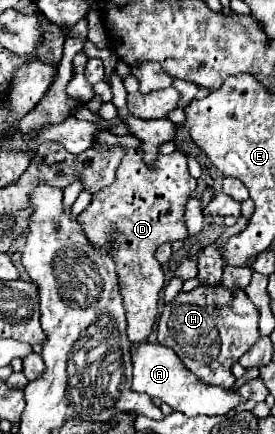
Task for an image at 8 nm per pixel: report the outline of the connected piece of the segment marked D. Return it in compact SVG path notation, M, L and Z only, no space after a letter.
M124 149L124 159L118 165L114 183L108 185L106 189L102 189L100 193L96 193L92 197L90 205L78 215L78 223L80 223L80 227L84 227L84 233L92 245L96 245L96 247L110 245L108 253L112 255L112 259L116 263L120 295L122 295L122 303L126 309L126 317L128 317L126 333L128 333L130 341L144 341L150 335L152 325L158 317L158 299L160 299L160 291L164 287L164 273L162 273L162 265L156 261L154 253L166 241L188 239L188 231L184 225L184 207L186 207L188 197L194 193L194 189L196 189L196 179L188 171L184 153L180 153L178 149L170 155L158 155L152 165L144 163L142 149Z

